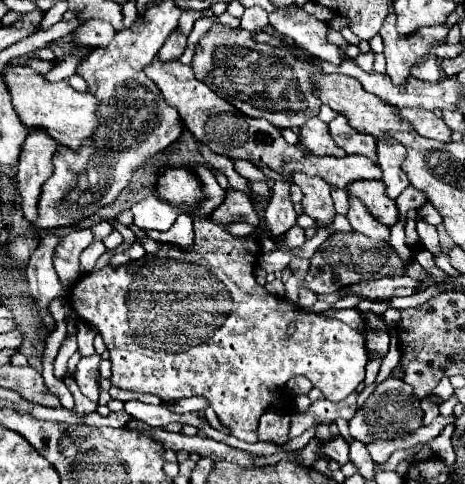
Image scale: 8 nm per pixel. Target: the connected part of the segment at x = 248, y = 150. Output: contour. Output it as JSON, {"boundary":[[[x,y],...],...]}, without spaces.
{"boundary":[[[158,58],[152,60],[152,64],[146,66],[146,76],[154,80],[154,84],[162,90],[166,102],[174,106],[184,120],[186,128],[212,152],[226,154],[228,158],[244,158],[244,160],[260,160],[268,164],[274,172],[302,172],[306,176],[318,176],[326,180],[330,186],[346,188],[348,184],[356,180],[380,180],[382,170],[378,164],[370,162],[366,156],[344,156],[344,158],[332,158],[332,156],[314,156],[312,152],[288,144],[280,130],[274,128],[268,120],[256,120],[242,116],[232,104],[222,100],[218,94],[214,94],[206,84],[194,78],[194,72],[190,66],[180,64],[178,60],[162,62]]]}

